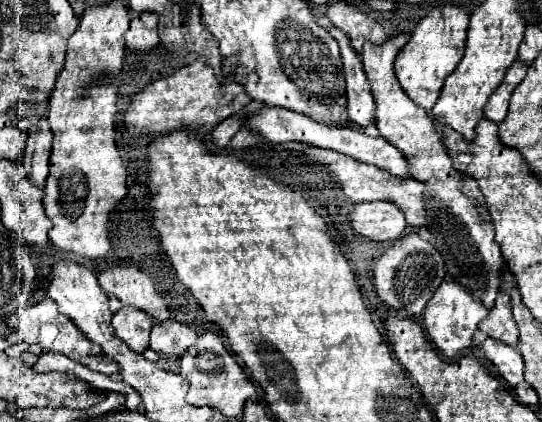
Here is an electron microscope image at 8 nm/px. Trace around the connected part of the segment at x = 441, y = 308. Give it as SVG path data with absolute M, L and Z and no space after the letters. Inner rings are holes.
M446 278L434 292L432 300L426 304L422 328L426 328L428 338L436 344L436 348L444 356L454 358L456 354L460 354L464 348L472 344L476 326L482 318L486 318L486 314L488 314L486 306L478 298L474 298L472 292L468 292L468 288L460 286L460 282L454 282L452 278Z

